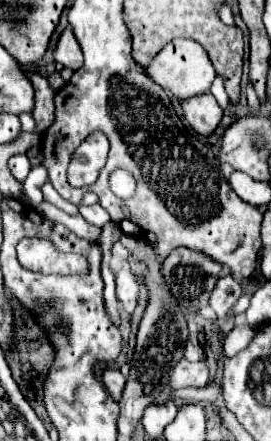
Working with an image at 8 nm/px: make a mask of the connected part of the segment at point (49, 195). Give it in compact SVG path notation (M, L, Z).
M47 181L45 185L43 185L43 199L47 201L47 203L51 203L51 205L55 205L55 207L59 207L59 209L63 209L65 213L69 213L69 215L77 215L79 211L77 211L77 207L75 205L71 205L69 201L65 201L57 191L55 191L55 187Z

